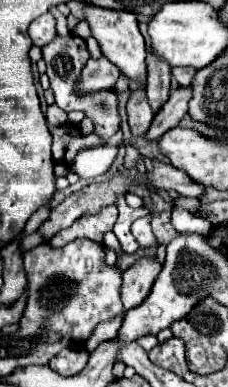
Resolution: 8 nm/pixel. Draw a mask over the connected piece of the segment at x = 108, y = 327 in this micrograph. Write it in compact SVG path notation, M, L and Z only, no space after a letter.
M117 316L117 318L113 318L113 320L109 320L109 322L101 322L101 324L95 328L95 332L91 334L91 338L85 342L85 350L87 350L87 352L93 352L103 340L113 338L113 336L117 334L119 326L121 326L121 320L123 320L123 316Z

